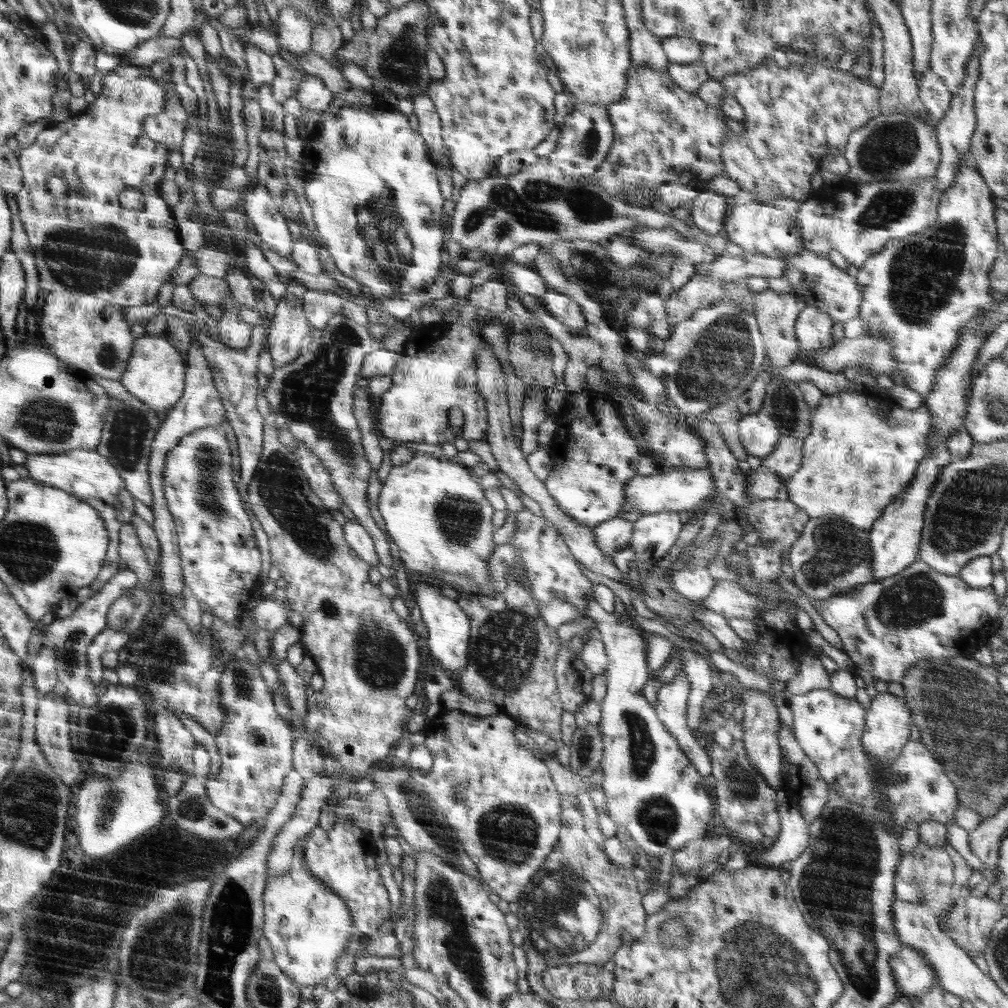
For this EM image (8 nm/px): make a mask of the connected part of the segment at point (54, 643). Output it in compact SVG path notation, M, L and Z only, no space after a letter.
M128 568L124 571L117 571L117 573L110 578L110 580L100 589L98 593L92 595L84 603L74 604L75 609L72 616L64 619L54 619L52 624L43 629L41 625L37 628L37 633L44 632L42 636L42 646L52 647L56 653L56 676L58 682L66 688L66 692L72 696L72 700L78 706L96 706L100 696L100 690L94 692L91 678L89 677L89 665L87 652L88 648L95 641L95 637L103 632L107 627L107 615L112 603L122 597L121 590L132 588L138 582L138 577L133 570Z

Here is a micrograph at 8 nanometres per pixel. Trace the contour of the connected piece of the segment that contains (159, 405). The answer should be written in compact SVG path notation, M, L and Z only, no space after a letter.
M156 334L143 335L134 342L127 370L119 378L122 386L134 396L147 404L154 411L168 410L179 402L184 390L184 360L182 355L164 337Z

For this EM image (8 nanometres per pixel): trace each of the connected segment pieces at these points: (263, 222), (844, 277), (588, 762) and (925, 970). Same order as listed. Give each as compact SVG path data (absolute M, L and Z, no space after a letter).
M256 184L245 198L245 215L252 221L256 233L282 258L291 258L293 242L287 220L280 214L280 206L264 186Z
M802 250L798 254L788 255L785 259L785 271L782 279L796 292L796 296L803 300L805 305L819 308L827 312L835 322L846 322L855 318L862 304L862 293L858 289L856 278L848 275L846 271L838 269L829 257L823 257L809 250Z
M598 724L577 728L572 735L569 768L580 777L590 777L601 765L603 734Z
M904 945L889 962L892 976L904 997L926 992L932 985L938 985L935 972L927 960L915 948Z

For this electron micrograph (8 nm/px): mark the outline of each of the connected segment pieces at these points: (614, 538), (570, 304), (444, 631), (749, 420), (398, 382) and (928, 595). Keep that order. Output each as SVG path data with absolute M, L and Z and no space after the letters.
M614 517L592 527L592 532L598 548L613 562L613 554L629 543L633 533L633 522Z
M548 288L544 294L544 301L548 312L564 324L573 336L579 333L579 328L587 326L587 320L580 305L572 298Z
M419 582L417 588L411 591L418 610L420 610L421 620L428 628L427 638L430 654L442 664L443 669L453 677L462 676L462 672L468 666L468 644L470 644L470 619L460 608L460 605L440 592L439 587L433 584Z
M764 411L748 413L738 421L739 440L750 456L763 459L768 456L780 440L776 421Z
M442 322L432 329L424 329L417 332L408 340L402 350L402 356L396 362L394 370L390 374L391 387L383 394L376 429L386 445L399 445L402 443L426 442L426 444L443 445L445 442L454 443L458 435L454 434L448 422L450 408L460 408L464 413L464 425L461 428L464 440L486 439L488 432L488 413L485 400L479 394L476 376L475 354L480 349L492 351L492 346L487 343L483 335L473 331L470 324L458 324L457 322Z
M919 559L894 576L864 583L851 592L834 595L827 600L809 599L824 622L836 630L843 641L843 651L854 661L855 668L887 684L902 682L910 666L920 660L973 657L975 649L989 645L990 637L998 629L1000 605L991 586L972 588L959 575L942 574Z

